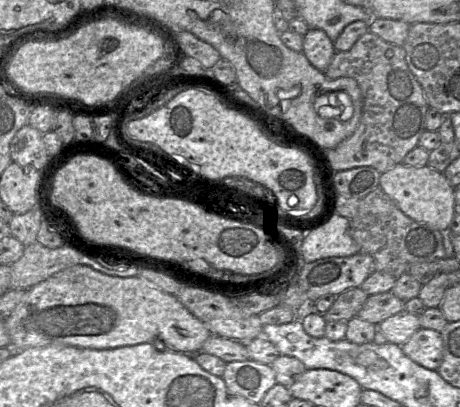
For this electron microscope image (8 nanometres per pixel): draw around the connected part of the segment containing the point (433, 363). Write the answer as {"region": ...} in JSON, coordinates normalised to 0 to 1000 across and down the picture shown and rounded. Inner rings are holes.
{"region":[[[913,806],[872,855],[885,877],[928,907],[950,909],[961,889],[963,835],[948,811]]]}

